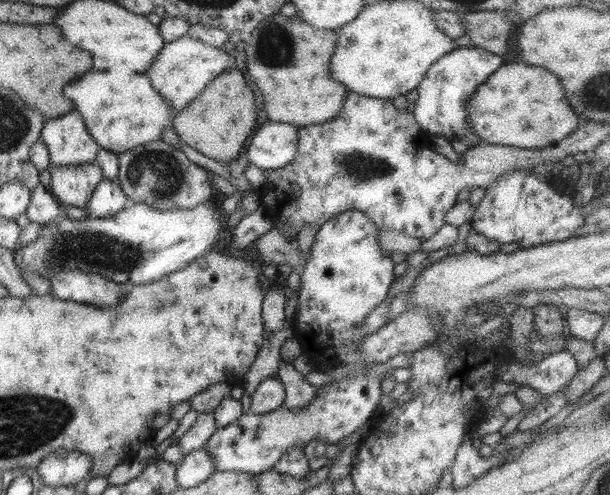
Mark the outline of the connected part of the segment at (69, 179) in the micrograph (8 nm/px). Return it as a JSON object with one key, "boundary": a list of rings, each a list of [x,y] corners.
{"boundary":[[[94,162],[77,167],[50,167],[50,192],[60,205],[85,209],[95,188],[104,180],[101,168]]]}

